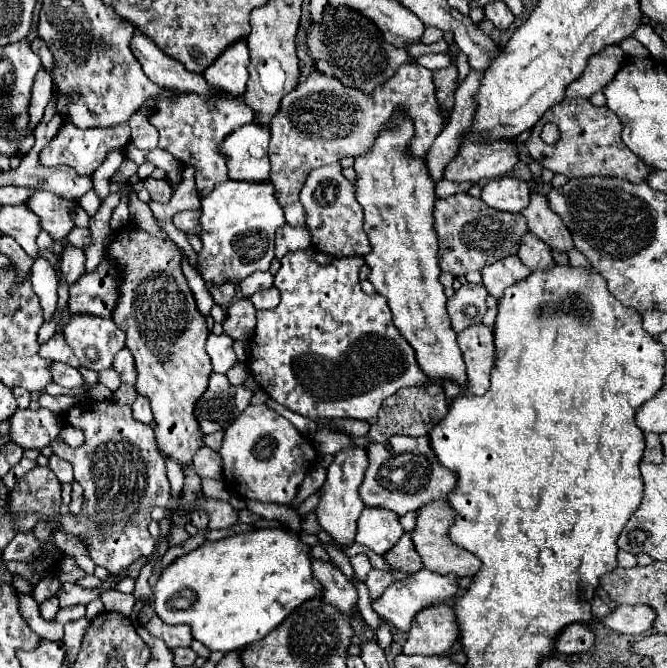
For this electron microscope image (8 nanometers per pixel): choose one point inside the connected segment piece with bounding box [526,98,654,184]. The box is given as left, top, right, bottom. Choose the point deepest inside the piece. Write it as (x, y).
(590, 145)

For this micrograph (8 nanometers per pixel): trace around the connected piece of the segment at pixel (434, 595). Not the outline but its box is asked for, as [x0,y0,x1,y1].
[374,570,460,632]

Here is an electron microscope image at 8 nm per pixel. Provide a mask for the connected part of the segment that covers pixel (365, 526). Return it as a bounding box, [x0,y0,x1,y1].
[356,506,404,556]

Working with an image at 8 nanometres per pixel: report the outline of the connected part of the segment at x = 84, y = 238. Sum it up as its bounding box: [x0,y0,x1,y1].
[68,228,92,248]

